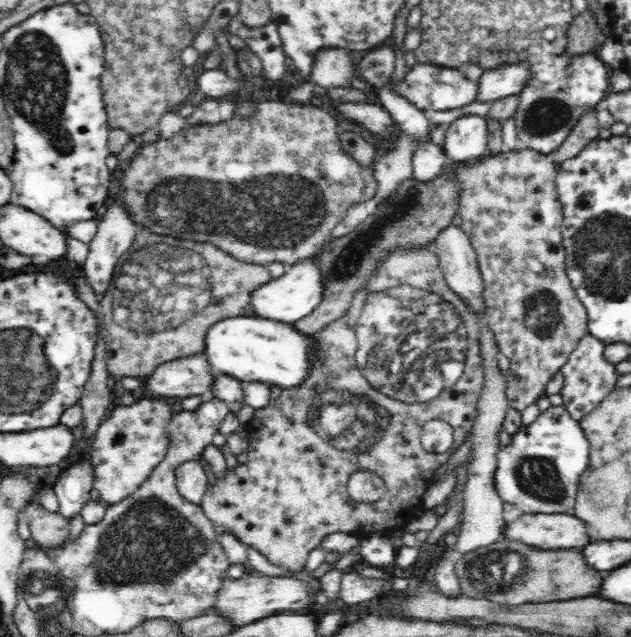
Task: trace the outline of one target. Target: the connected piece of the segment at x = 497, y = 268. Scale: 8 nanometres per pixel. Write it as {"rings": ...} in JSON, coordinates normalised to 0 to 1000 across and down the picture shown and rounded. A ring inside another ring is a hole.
{"rings":[[[821,229],[813,237],[800,235],[789,239],[789,242],[777,243],[775,246],[764,246],[753,256],[739,256],[739,261],[729,264],[716,262],[715,265],[704,265],[710,278],[718,279],[719,284],[729,290],[726,298],[726,311],[731,316],[726,320],[724,334],[732,344],[731,359],[737,363],[739,370],[746,378],[751,394],[756,397],[758,416],[761,427],[764,427],[765,447],[770,449],[770,458],[765,458],[765,471],[770,474],[772,484],[772,505],[777,510],[775,516],[783,523],[784,535],[791,543],[791,553],[796,553],[805,565],[808,565],[807,578],[802,586],[803,612],[802,620],[807,631],[808,642],[827,647],[837,641],[840,634],[846,634],[854,622],[862,617],[862,606],[875,598],[884,581],[891,578],[891,571],[900,567],[900,556],[910,549],[929,524],[933,524],[932,513],[933,496],[927,482],[921,477],[919,469],[913,466],[908,449],[905,449],[902,433],[897,432],[895,424],[895,388],[889,369],[889,352],[892,344],[892,330],[886,320],[883,292],[880,287],[884,262],[872,250],[870,243],[859,242],[846,234],[834,234]]]}

